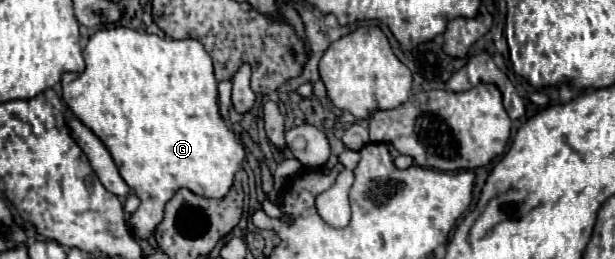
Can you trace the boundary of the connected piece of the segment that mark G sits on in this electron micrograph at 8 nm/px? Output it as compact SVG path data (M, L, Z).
M118 26L94 32L82 56L86 70L62 86L62 98L74 116L102 140L114 158L120 176L142 200L140 208L130 218L132 234L136 238L146 240L156 232L166 202L182 186L206 198L226 196L234 174L244 160L244 148L220 116L218 82L214 78L212 58L198 40L170 40Z

